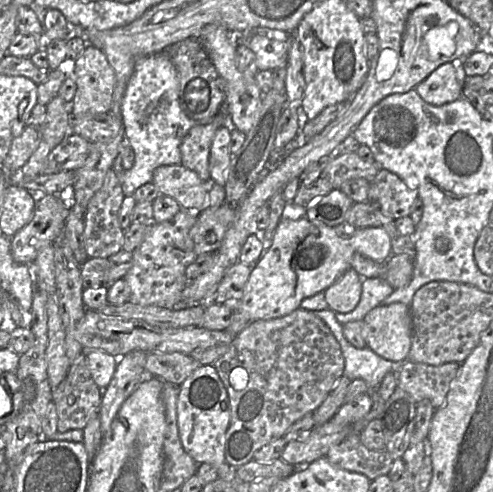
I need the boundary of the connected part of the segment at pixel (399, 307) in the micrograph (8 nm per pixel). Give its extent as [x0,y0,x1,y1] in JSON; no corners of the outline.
[362,302,412,362]

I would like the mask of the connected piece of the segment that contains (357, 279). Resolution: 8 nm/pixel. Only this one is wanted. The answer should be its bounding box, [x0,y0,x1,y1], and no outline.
[325,268,362,313]

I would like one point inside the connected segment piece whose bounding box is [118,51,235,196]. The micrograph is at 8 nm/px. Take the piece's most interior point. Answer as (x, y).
(154, 124)

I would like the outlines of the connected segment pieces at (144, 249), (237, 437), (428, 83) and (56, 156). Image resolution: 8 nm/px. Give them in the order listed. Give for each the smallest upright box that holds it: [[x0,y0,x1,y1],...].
[[124,209,199,309],[213,308,345,468],[415,63,462,106],[41,133,90,174]]

